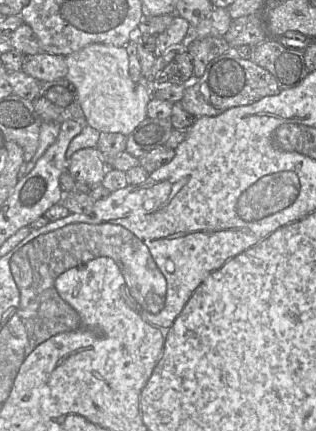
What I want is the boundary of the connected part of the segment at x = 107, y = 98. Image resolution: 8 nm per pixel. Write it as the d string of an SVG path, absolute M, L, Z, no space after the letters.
M93 43L66 56L68 72L66 78L75 86L79 104L87 125L99 132L121 133L128 136L146 118L147 104L151 100L151 88L146 83L135 83L129 74L129 57L125 46Z

